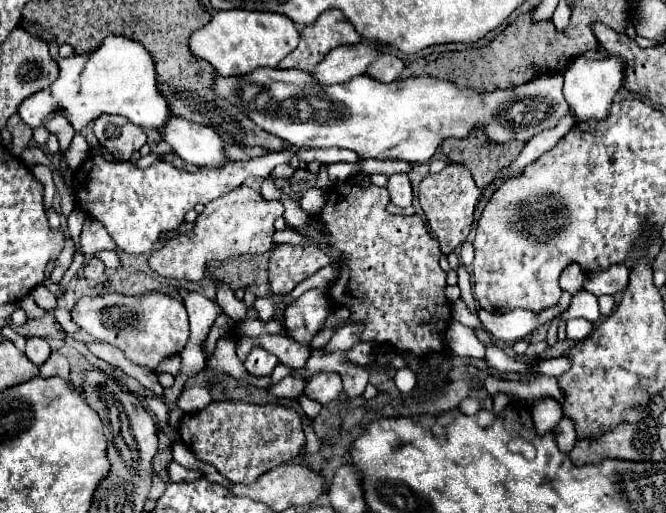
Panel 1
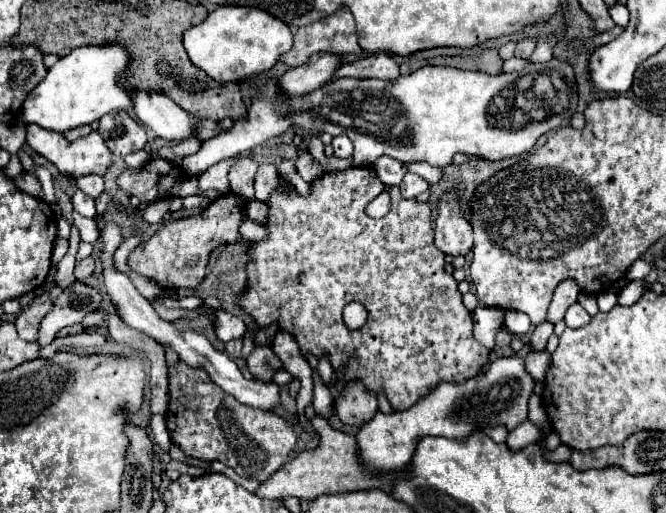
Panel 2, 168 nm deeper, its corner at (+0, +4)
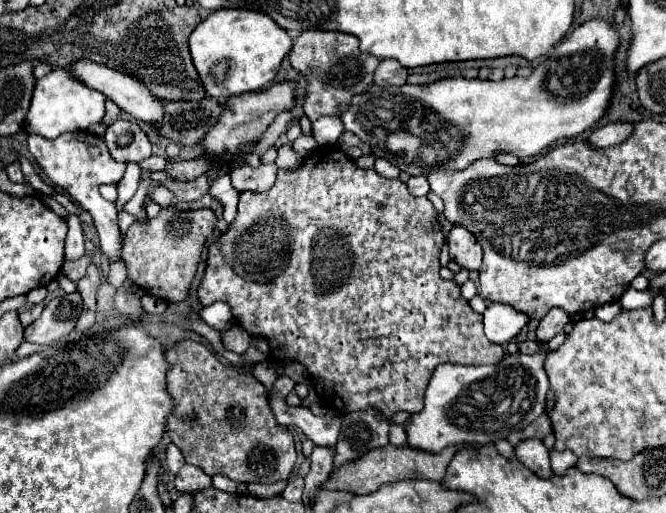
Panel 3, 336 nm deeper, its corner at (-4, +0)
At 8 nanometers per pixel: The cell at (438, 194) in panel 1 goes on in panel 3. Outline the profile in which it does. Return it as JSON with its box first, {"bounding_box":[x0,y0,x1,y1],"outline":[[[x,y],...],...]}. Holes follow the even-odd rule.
{"bounding_box":[447,225,481,271],"outline":[[[453,225],[453,229],[447,233],[447,247],[451,261],[459,263],[461,267],[469,271],[477,271],[481,267],[481,245],[479,241],[461,225]]]}

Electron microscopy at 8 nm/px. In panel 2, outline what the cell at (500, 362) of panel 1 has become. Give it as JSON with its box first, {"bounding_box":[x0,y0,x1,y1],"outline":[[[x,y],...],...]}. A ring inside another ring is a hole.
{"bounding_box":[527,353,551,381],"outline":[[[531,353],[531,355],[527,357],[527,371],[531,373],[533,379],[543,381],[547,369],[551,367],[549,361],[551,361],[551,355],[549,355],[549,353]]]}

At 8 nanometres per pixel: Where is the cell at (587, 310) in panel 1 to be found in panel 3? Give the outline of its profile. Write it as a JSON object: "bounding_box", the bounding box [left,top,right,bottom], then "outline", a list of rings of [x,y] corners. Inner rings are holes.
{"bounding_box":[405,341,549,453],"outline":[[[539,341],[539,351],[533,355],[505,355],[497,365],[463,367],[441,363],[429,381],[425,407],[411,415],[405,425],[407,447],[439,453],[449,445],[493,445],[509,433],[527,427],[545,413],[545,395],[549,389],[543,369],[547,345]]]}

